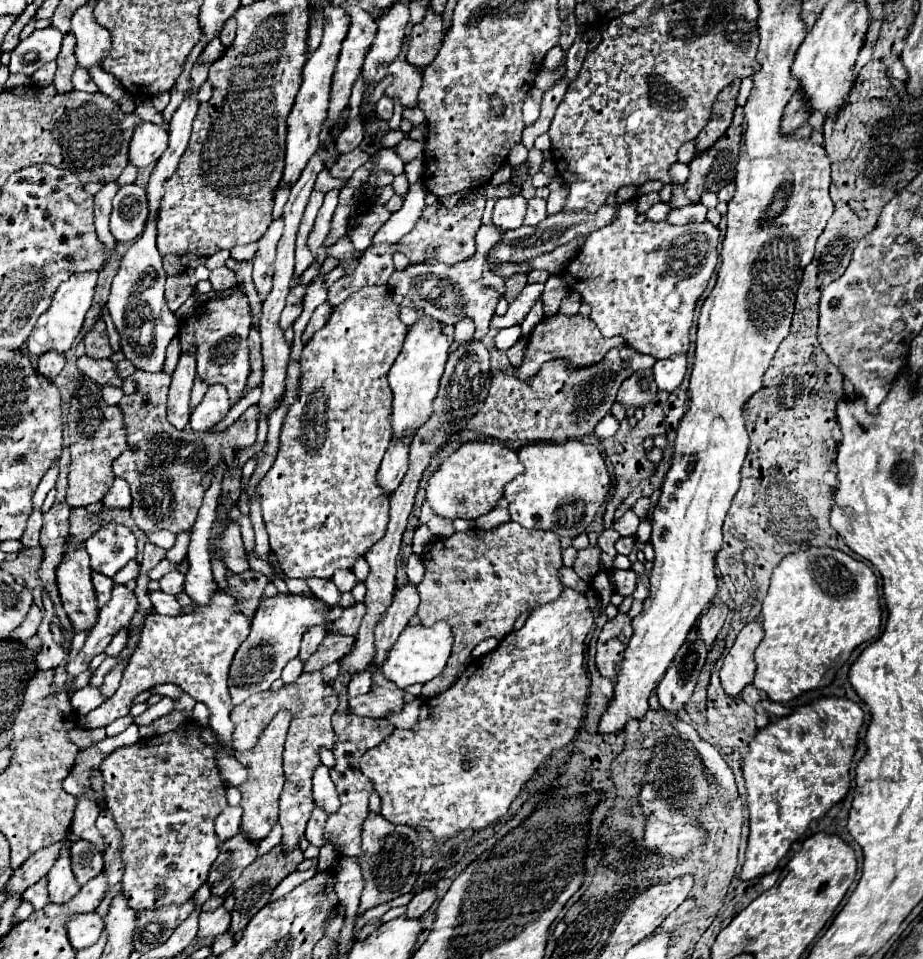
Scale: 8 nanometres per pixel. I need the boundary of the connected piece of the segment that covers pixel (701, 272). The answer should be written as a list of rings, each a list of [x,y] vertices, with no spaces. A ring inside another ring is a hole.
[[[634,201],[620,204],[620,212],[612,224],[592,232],[580,254],[570,262],[564,272],[564,280],[570,288],[582,294],[582,300],[590,304],[590,318],[598,324],[602,336],[610,338],[620,334],[628,346],[654,358],[670,358],[674,354],[686,354],[690,346],[690,326],[694,304],[706,290],[708,280],[718,264],[718,238],[720,232],[714,224],[692,222],[686,226],[672,226],[666,222],[642,222],[638,224]]]

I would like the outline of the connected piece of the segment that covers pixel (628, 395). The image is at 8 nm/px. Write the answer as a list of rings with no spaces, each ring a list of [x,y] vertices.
[[[652,370],[634,372],[628,380],[622,382],[616,402],[626,408],[628,414],[634,414],[636,408],[644,408],[646,404],[654,402],[658,394],[656,382],[652,378]]]

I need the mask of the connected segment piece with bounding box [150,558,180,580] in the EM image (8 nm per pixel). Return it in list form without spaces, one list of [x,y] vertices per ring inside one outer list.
[[[162,560],[154,570],[150,570],[150,578],[152,580],[160,580],[160,576],[164,576],[166,572],[170,572],[170,570],[178,570],[178,566],[180,564],[174,564],[174,562],[170,562],[170,560]]]

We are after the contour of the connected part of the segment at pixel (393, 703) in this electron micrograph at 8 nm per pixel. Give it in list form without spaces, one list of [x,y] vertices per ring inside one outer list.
[[[372,664],[372,686],[370,692],[364,696],[354,696],[350,698],[350,708],[358,716],[368,716],[368,718],[384,718],[388,712],[400,710],[404,704],[404,690],[396,688],[396,684],[388,682],[380,668]]]

